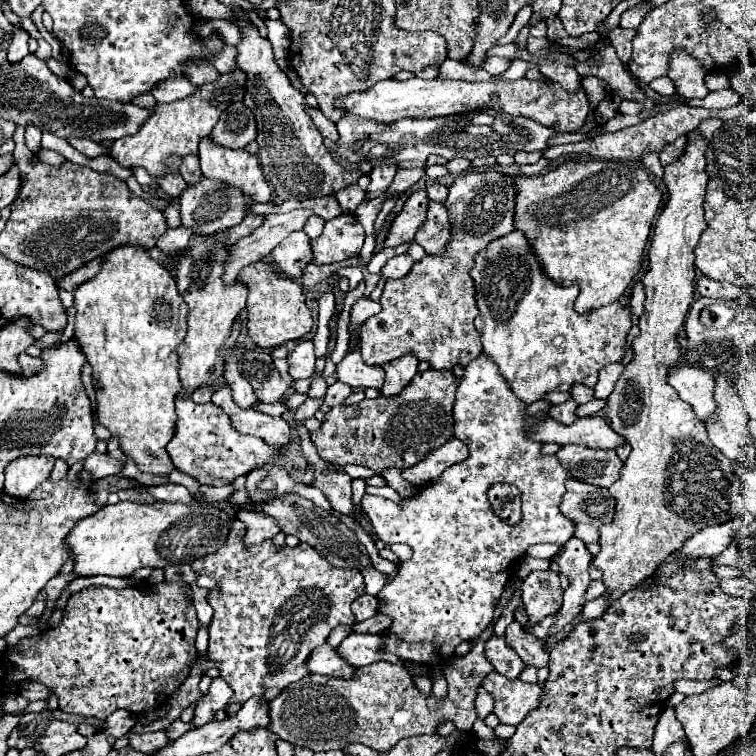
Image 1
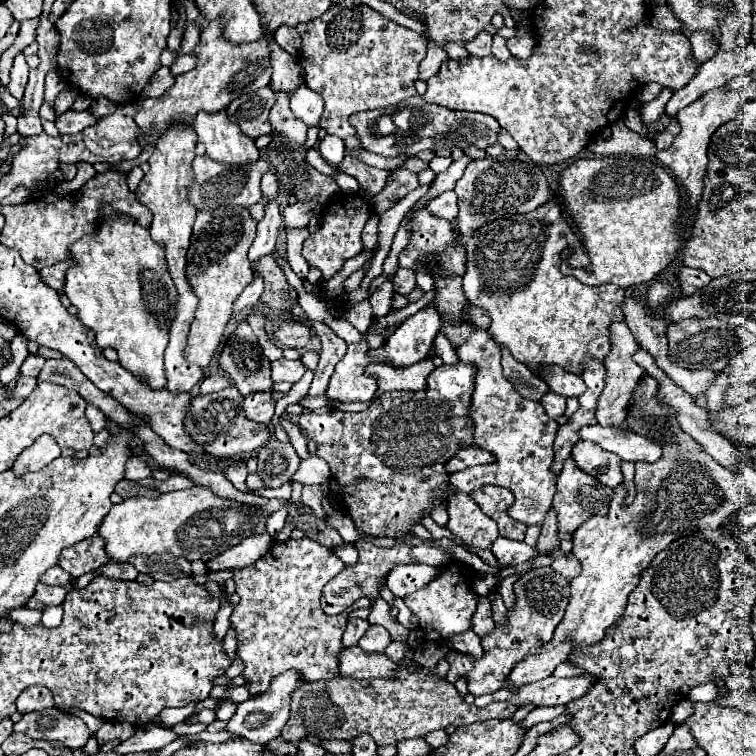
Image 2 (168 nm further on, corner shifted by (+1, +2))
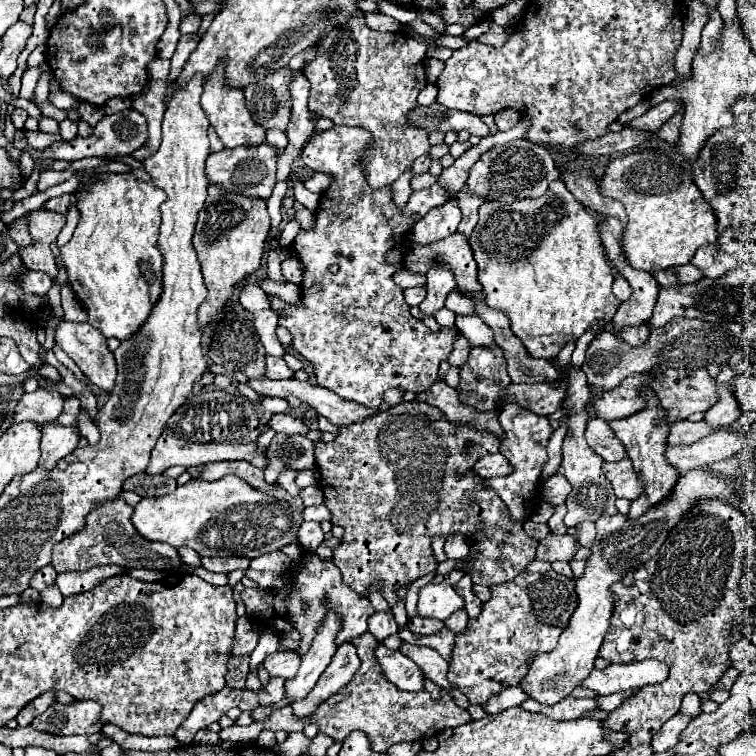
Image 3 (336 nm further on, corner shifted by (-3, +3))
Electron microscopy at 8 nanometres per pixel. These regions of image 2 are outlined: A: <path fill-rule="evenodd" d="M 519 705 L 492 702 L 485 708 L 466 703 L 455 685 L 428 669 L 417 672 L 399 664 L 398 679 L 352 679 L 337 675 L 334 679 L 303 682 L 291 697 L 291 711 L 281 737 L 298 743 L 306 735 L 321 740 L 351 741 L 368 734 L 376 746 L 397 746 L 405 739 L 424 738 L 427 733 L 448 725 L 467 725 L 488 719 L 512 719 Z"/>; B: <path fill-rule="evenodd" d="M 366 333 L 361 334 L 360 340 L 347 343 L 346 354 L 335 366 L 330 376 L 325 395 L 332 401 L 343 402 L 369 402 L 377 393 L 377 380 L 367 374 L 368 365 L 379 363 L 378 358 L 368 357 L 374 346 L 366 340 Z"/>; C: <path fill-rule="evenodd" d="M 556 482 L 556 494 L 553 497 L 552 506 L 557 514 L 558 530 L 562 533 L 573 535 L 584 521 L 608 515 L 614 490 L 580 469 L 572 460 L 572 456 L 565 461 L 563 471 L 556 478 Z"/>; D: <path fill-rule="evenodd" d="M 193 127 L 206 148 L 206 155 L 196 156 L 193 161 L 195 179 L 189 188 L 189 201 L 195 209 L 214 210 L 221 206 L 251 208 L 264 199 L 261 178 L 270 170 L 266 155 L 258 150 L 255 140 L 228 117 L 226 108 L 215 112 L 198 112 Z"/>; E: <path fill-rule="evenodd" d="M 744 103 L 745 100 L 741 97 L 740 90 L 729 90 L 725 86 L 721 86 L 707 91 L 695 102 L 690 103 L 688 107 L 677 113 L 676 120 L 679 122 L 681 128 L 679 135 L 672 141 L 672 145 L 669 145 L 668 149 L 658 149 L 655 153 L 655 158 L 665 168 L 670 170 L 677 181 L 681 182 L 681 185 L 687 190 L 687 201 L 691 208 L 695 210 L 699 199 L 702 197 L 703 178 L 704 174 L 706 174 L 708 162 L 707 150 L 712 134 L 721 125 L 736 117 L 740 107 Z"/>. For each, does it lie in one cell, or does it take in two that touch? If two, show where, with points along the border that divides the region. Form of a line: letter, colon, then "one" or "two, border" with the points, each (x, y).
A: one
B: one
C: one
D: two, border (262, 153), (255, 160), (234, 165), (215, 160), (206, 155)
E: one

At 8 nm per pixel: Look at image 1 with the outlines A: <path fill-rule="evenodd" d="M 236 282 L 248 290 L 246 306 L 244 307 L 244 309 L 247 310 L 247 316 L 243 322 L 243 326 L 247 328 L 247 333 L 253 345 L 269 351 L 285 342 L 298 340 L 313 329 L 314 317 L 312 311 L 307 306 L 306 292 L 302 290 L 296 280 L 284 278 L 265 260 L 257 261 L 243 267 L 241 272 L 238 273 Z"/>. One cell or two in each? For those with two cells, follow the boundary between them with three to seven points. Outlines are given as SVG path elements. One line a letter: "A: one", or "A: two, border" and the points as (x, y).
A: one

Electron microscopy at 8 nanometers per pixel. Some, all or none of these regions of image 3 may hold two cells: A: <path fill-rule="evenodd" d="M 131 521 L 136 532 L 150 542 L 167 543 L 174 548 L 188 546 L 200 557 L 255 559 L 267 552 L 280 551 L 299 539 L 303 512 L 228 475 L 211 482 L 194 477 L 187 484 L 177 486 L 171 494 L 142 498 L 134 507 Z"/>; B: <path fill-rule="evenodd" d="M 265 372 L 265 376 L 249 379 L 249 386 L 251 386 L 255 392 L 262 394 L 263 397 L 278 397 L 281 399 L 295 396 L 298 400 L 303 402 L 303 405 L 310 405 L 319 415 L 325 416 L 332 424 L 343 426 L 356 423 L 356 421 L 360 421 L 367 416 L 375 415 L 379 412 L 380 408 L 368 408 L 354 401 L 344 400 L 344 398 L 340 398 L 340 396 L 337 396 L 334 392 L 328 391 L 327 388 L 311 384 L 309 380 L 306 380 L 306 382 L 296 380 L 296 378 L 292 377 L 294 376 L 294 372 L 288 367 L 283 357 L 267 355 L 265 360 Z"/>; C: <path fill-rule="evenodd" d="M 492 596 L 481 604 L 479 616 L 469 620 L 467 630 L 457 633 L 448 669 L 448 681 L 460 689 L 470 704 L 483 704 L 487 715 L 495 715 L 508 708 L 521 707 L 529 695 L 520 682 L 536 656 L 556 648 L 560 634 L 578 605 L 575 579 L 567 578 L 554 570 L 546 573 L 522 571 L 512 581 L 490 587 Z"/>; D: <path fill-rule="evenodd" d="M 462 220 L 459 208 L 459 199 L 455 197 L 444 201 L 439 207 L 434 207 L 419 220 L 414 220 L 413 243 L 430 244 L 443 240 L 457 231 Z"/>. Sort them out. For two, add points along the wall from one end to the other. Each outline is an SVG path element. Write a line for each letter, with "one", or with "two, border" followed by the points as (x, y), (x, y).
A: one
B: two, border (264, 376), (271, 379), (292, 378)
C: two, border (519, 684), (517, 683), (498, 691), (484, 705)
D: one

